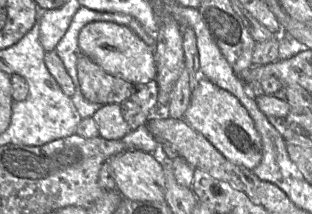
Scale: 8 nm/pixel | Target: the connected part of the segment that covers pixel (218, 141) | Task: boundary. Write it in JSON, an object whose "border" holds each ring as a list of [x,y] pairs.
{"border":[[[203,76],[191,90],[189,106],[183,120],[233,163],[249,170],[260,164],[263,156],[262,139],[247,110],[234,95]]]}

